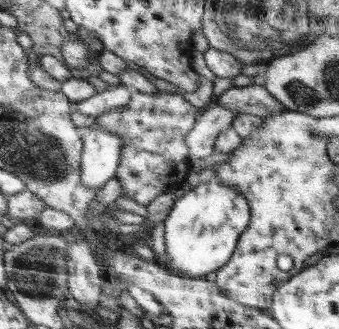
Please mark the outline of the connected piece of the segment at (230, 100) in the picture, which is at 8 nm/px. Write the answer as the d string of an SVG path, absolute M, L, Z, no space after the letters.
M254 83L247 87L229 88L215 100L223 108L231 108L235 115L249 113L261 118L274 113L285 113L288 110L265 86Z

